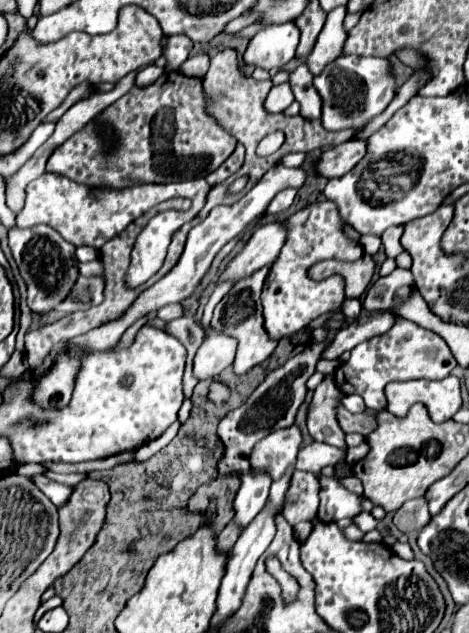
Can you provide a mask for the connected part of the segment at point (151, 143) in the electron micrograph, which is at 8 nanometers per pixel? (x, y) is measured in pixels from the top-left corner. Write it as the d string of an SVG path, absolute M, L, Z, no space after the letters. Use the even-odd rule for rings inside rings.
M164 71L152 85L132 87L60 145L50 155L46 171L66 175L88 187L124 189L140 183L174 183L210 175L232 155L236 143L236 137L208 115L202 79ZM176 123L182 125L176 129ZM100 129L112 129L112 135L118 137L120 149L116 153L104 153Z

